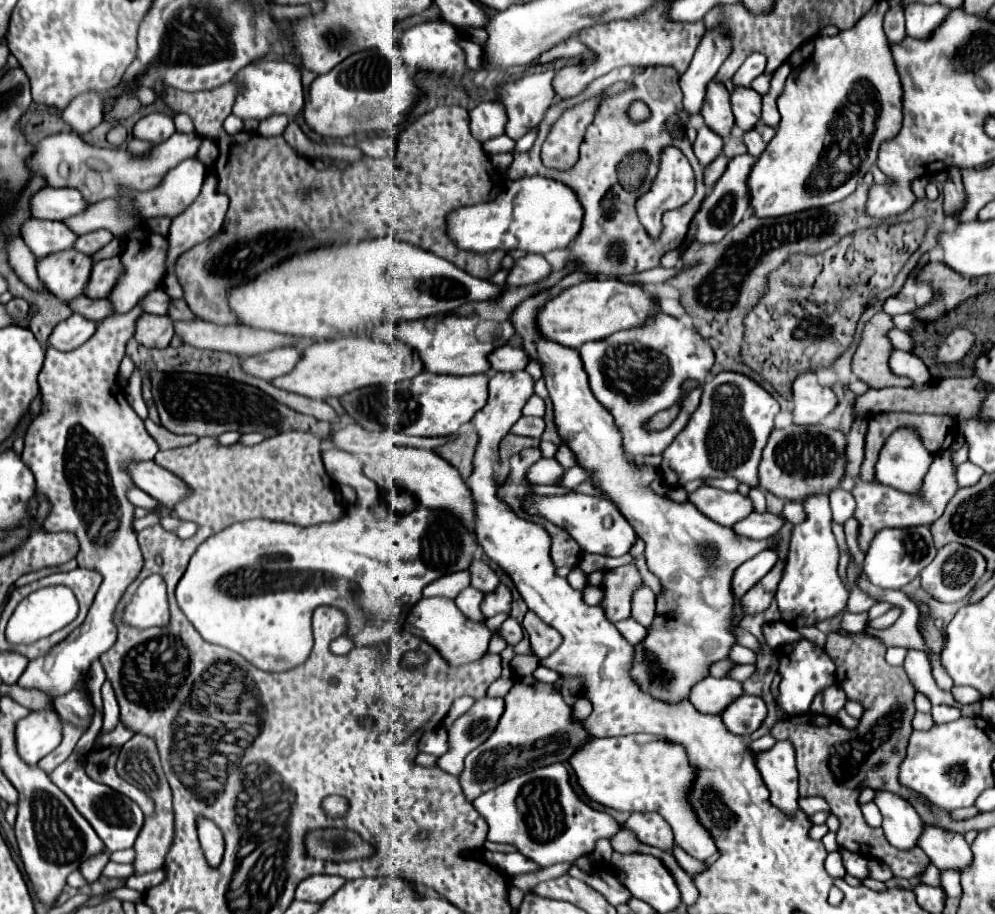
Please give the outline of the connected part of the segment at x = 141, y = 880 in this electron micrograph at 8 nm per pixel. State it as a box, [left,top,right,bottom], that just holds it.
[126,869,166,893]

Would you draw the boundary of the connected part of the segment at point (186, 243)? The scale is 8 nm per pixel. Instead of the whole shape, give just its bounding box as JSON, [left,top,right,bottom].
[166,173,228,271]

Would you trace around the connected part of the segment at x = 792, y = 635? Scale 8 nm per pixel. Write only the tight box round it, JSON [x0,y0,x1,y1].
[764,621,802,649]

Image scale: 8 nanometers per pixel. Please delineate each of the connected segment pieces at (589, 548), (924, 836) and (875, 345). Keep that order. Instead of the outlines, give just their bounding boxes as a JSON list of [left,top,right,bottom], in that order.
[[524,493,636,557],[918,825,972,869],[852,313,913,388]]

